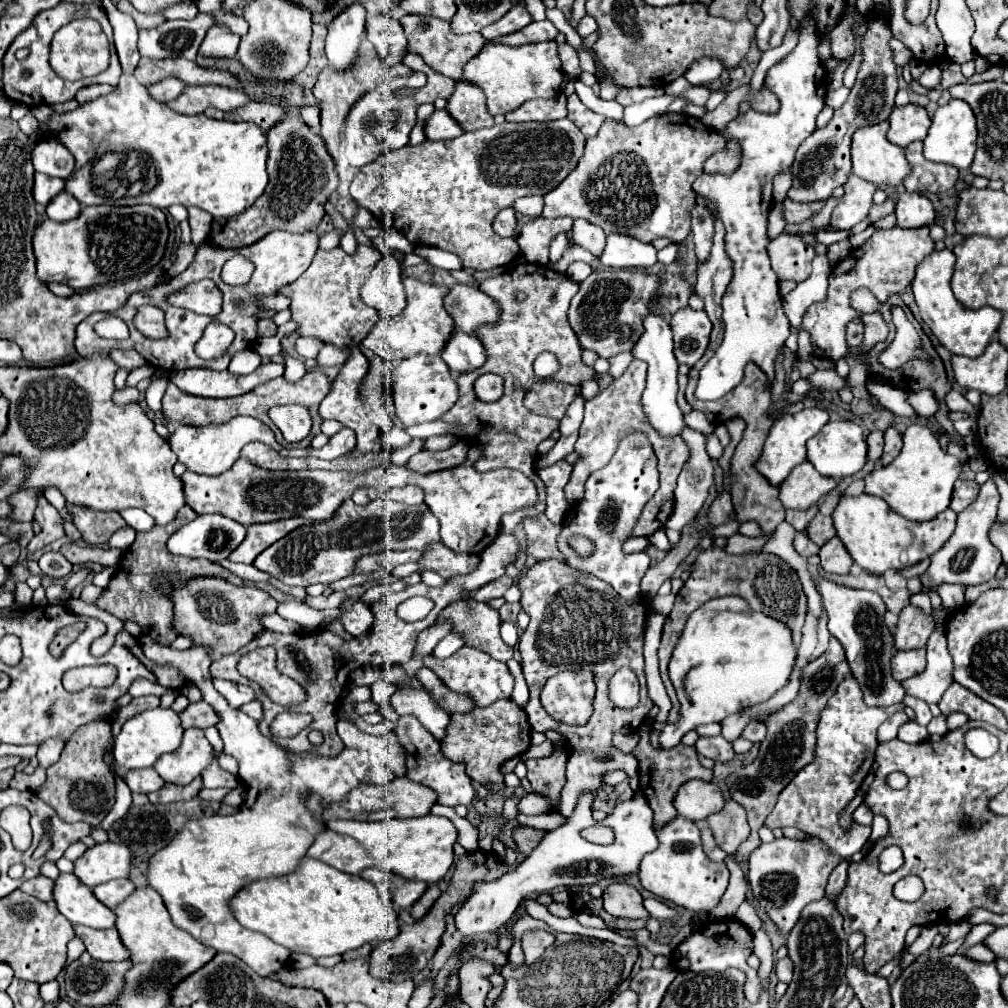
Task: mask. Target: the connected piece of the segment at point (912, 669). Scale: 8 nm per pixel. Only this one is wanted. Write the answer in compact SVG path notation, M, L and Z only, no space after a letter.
M926 647L910 651L896 651L892 656L892 676L894 680L902 682L926 667Z

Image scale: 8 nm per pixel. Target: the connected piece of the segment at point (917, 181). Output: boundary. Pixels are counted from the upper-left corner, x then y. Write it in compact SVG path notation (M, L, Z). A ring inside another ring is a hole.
M912 142L906 148L906 160L912 166L912 172L904 180L908 192L946 192L958 180L958 170L954 166L934 164L922 156L922 142Z

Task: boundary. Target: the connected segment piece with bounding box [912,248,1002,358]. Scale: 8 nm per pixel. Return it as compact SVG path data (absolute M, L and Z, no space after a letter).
M948 248L934 250L930 256L926 256L918 264L916 278L912 282L912 292L914 292L922 320L928 324L928 328L938 338L938 342L952 354L976 358L984 352L988 342L994 338L994 334L1002 322L1002 312L990 308L990 306L984 306L980 310L970 310L966 306L962 306L950 290L952 272L954 272L954 252Z

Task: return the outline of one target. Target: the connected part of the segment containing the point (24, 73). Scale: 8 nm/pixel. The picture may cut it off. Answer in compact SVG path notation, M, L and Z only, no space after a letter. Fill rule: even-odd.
M58 4L50 10L42 10L34 20L32 24L26 28L26 32L18 34L16 40L10 44L6 56L4 56L4 70L12 70L6 74L6 80L4 80L4 94L10 98L10 100L18 100L20 104L24 106L40 106L40 104L56 104L56 102L66 102L66 100L72 100L74 94L84 88L84 86L90 86L90 84L112 84L116 86L118 84L118 78L122 74L122 68L120 68L120 62L118 62L118 56L116 56L116 50L114 50L114 40L112 40L112 24L106 16L106 12L96 6L96 4ZM80 16L90 16L90 18L96 18L100 22L100 26L104 28L108 40L110 40L110 66L98 74L98 76L92 76L92 78L86 78L86 80L76 80L76 82L70 82L70 80L64 80L60 78L54 68L50 66L50 42L52 42L52 36L68 22L80 18ZM20 48L28 48L30 54L28 58L24 60L18 60L16 58L16 50Z

